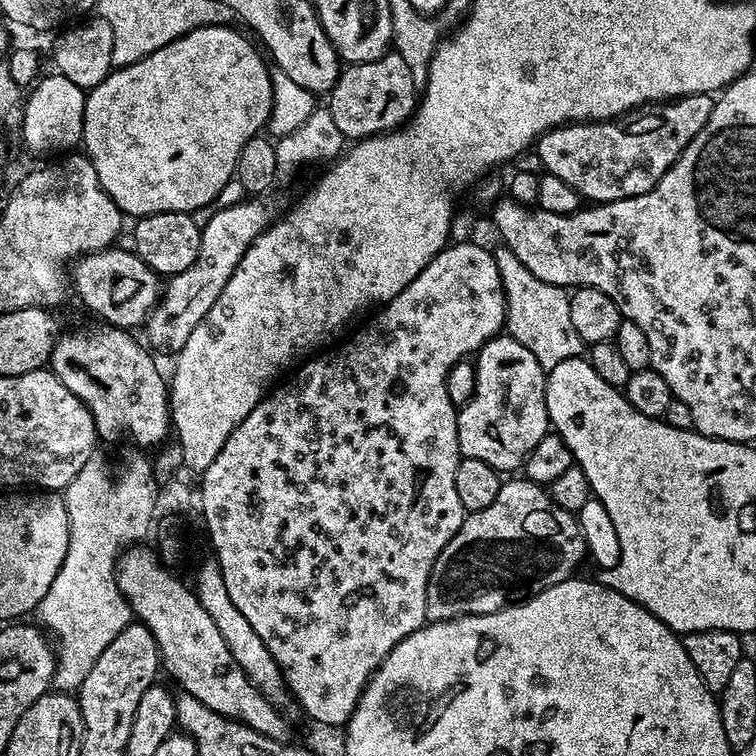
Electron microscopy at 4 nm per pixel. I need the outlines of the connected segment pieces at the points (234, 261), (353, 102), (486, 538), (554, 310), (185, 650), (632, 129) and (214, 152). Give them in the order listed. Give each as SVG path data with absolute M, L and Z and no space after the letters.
M248 198L241 203L217 207L214 216L201 227L198 258L186 270L167 277L160 298L146 321L147 343L157 353L176 354L182 346L186 346L186 338L194 334L194 326L198 326L198 322L206 318L210 306L218 302L218 294L222 294L226 282L230 282L230 274L234 274L246 250L268 227L268 212L256 200L259 199Z
M389 50L380 60L347 65L331 92L327 93L326 100L335 125L344 137L355 142L399 129L416 111L418 87L402 54Z
M516 478L501 483L498 498L494 498L486 510L465 515L454 538L450 538L442 554L438 554L428 575L426 617L429 621L481 616L496 612L509 602L526 600L558 582L573 579L575 572L572 571L589 555L580 524L573 513L562 510L541 485L527 478L512 479Z
M506 246L495 249L498 274L504 287L504 310L506 313L506 332L513 336L546 370L558 366L558 362L566 362L575 356L583 357L586 345L578 338L573 324L570 322L569 293L553 284L542 282L542 278L534 278L518 258Z
M132 546L120 553L120 559L116 561L116 585L126 598L126 602L132 607L133 617L150 630L160 651L163 671L165 673L168 671L180 683L178 686L180 692L188 692L194 698L198 698L202 706L210 706L210 710L242 722L258 730L258 734L266 734L272 740L287 741L289 739L288 724L280 717L281 709L267 696L262 695L250 682L242 666L234 662L234 654L230 654L230 646L226 646L226 638L222 638L218 626L214 626L214 618L210 618L210 614L202 610L202 602L195 591L189 585L187 588L178 577L171 576L168 573L171 571L153 549L151 552L150 549L144 547Z
M707 92L702 94L694 94L693 96L681 96L679 100L669 100L645 106L639 110L633 110L615 120L597 120L595 122L577 122L574 124L561 124L559 128L550 128L534 145L534 150L541 160L543 171L547 175L554 178L562 178L562 182L566 182L566 186L570 186L581 198L588 202L611 202L614 200L625 200L631 196L638 194L646 194L658 181L662 178L662 174L666 174L666 170L670 170L670 166L682 153L686 150L686 146L697 134L702 130L702 126L706 126L706 122L712 113L713 97Z
M211 24L205 28L196 28L192 32L186 33L182 38L154 50L154 54L150 54L130 66L116 68L109 72L107 78L97 88L93 88L87 93L82 148L88 159L92 161L94 170L98 174L98 182L102 182L102 190L106 190L108 197L119 206L125 217L139 218L163 212L191 214L199 207L215 205L218 201L216 199L219 196L221 199L222 193L236 175L236 159L242 146L246 142L250 142L250 138L261 135L265 131L272 112L272 72L265 57L263 55L260 57L256 53L257 45L255 43L252 45L242 33L235 32L234 29L235 27L223 24Z

